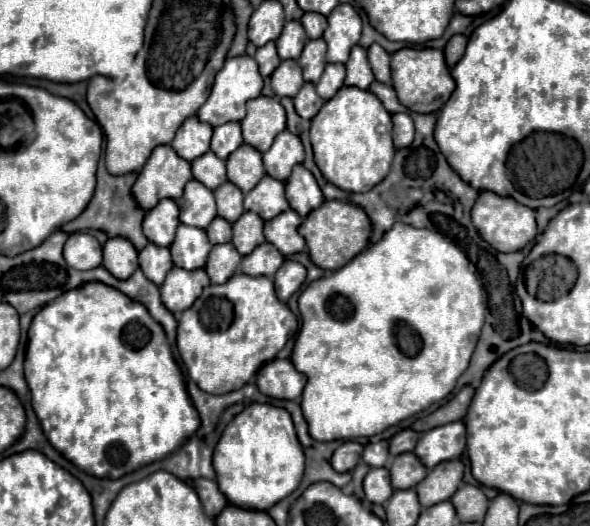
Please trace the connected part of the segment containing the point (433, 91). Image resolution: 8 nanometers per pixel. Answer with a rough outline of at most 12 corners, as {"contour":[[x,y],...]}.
{"contour":[[404,47],[392,55],[398,99],[436,113],[454,91],[440,49]]}

